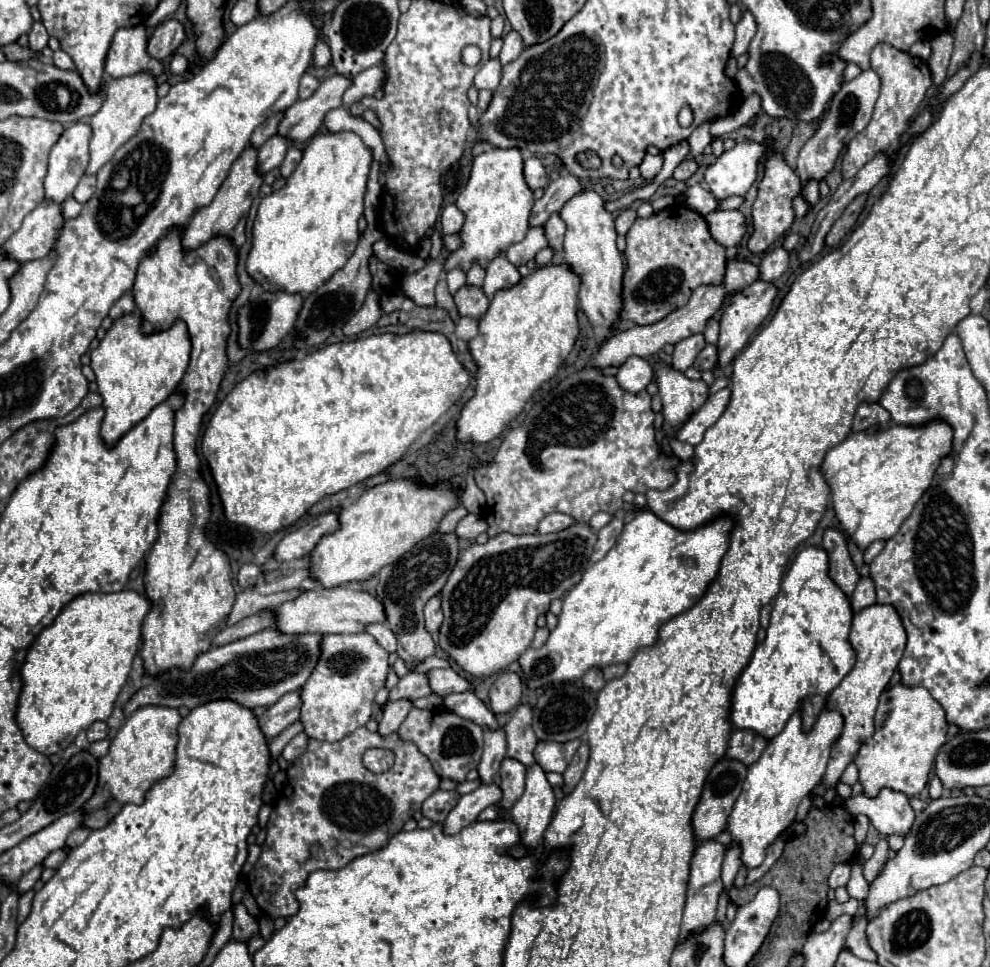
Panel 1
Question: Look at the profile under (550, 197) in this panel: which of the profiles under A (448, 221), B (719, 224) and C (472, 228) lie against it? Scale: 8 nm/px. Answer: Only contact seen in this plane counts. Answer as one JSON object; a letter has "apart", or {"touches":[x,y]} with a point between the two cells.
{"A":"apart","B":"apart","C":{"touches":[530,214]}}

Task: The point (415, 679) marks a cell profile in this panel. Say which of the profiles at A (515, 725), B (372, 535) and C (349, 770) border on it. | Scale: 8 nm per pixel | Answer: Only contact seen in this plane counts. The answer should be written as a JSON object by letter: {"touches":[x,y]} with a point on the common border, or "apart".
{"A":"apart","B":"apart","C":"apart"}

